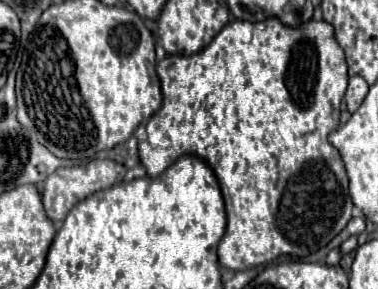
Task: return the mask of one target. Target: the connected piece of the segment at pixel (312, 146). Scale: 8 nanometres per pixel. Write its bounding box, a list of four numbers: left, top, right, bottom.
[139,18,353,272]

